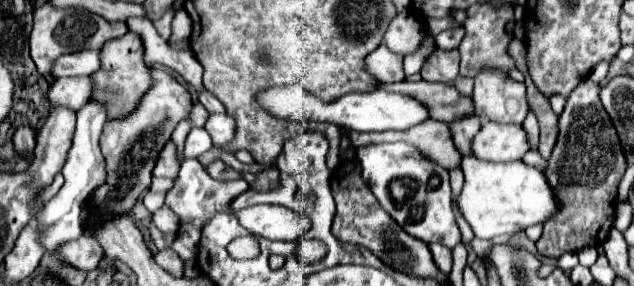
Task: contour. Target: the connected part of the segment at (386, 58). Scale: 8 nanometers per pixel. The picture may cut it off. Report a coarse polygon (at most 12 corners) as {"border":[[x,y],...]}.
{"border":[[384,44],[366,58],[380,82],[404,80],[402,56]]}

